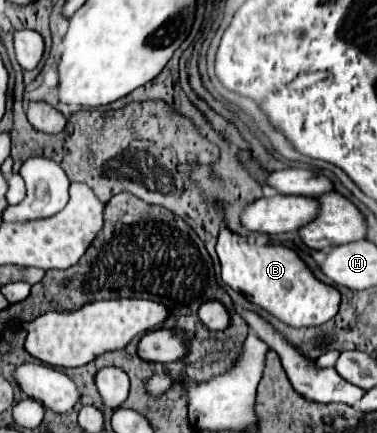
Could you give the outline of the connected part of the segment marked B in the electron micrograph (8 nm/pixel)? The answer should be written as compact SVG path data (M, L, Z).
M222 227L216 243L216 253L222 263L222 279L226 285L230 285L234 291L244 293L252 303L264 307L274 317L292 327L322 325L338 313L338 289L318 281L308 269L308 265L298 257L298 253L288 247L256 247L248 243L248 237L238 235L228 227Z

